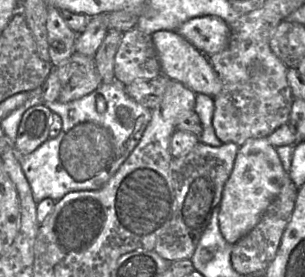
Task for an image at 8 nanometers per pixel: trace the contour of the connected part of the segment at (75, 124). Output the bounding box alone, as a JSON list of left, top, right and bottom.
[19,79,152,204]

